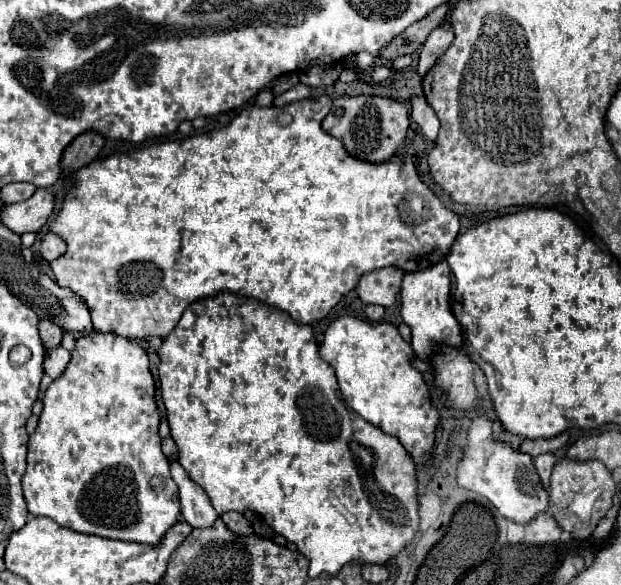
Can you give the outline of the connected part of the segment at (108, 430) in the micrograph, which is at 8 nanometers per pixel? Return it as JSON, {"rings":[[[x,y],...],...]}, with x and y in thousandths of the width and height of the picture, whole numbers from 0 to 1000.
{"rings":[[[150,568],[140,574],[127,574],[121,585],[121,595],[114,598],[114,615],[105,629],[105,636],[85,650],[85,656],[72,667],[69,677],[69,704],[60,725],[56,742],[47,745],[43,756],[43,803],[37,810],[37,844],[43,868],[53,882],[76,882],[89,889],[101,903],[114,903],[121,909],[134,913],[153,913],[166,920],[182,920],[182,923],[205,923],[205,926],[227,926],[227,930],[256,930],[259,916],[266,906],[272,906],[285,889],[288,889],[288,844],[285,844],[285,827],[279,824],[272,810],[272,793],[266,776],[259,773],[259,745],[253,738],[256,732],[256,704],[250,691],[250,653],[240,636],[240,615],[233,598],[198,574],[188,574],[182,568],[163,571]]]}

